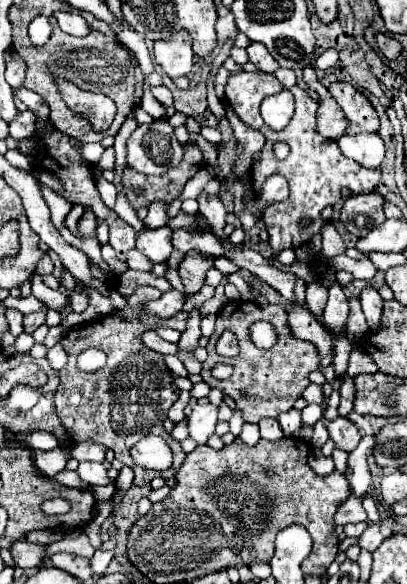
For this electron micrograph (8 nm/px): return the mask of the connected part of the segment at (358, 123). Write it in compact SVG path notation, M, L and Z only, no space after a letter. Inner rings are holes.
M335 82L329 86L331 96L341 106L349 126L343 134L361 134L361 132L377 132L379 130L379 116L371 102L351 84Z

